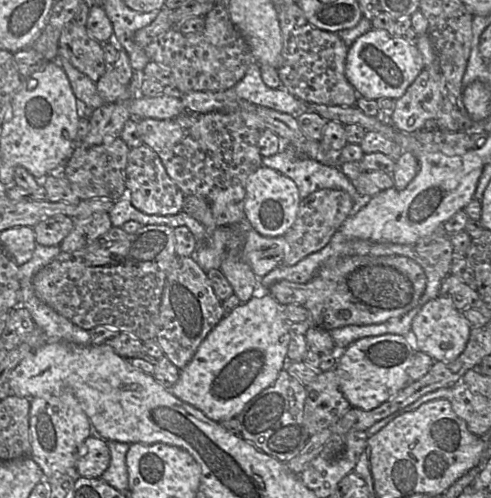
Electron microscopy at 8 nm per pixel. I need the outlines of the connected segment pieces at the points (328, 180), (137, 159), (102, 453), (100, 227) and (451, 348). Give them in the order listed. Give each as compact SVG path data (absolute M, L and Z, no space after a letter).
M281 150L272 156L262 157L262 164L292 179L297 185L301 199L319 189L341 189L351 196L351 214L355 214L372 197L361 195L338 167L321 164L291 150Z
M143 143L129 150L124 182L131 204L141 212L166 216L182 211L184 194L167 174L157 153Z
M93 434L85 440L83 453L75 465L75 470L82 477L101 478L110 464L110 459L107 441Z
M95 212L85 218L71 218L73 229L59 245L62 252L77 251L104 235L111 227L109 212Z
M438 296L425 303L412 320L410 338L415 350L422 351L434 361L450 362L465 349L472 327L462 312L455 308L453 302Z

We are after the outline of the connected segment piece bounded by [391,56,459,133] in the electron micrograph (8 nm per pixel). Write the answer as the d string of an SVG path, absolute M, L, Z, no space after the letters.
M436 56L436 63L425 66L407 88L405 94L396 100L391 115L391 124L403 133L413 133L422 130L428 120L434 120L439 131L458 131L459 123L451 114L453 107Z

